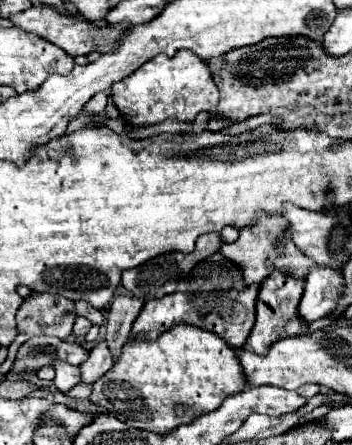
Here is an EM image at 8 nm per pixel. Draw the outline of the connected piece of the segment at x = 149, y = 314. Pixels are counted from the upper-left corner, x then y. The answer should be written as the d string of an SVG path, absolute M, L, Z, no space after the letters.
M220 253L210 255L202 263L198 263L192 271L190 291L176 291L172 295L164 295L160 299L148 299L134 321L132 337L142 335L144 339L156 339L164 331L174 325L194 325L206 331L220 335L232 349L238 349L246 343L252 325L256 321L256 299L258 299L258 285L242 285L242 271L224 259Z

